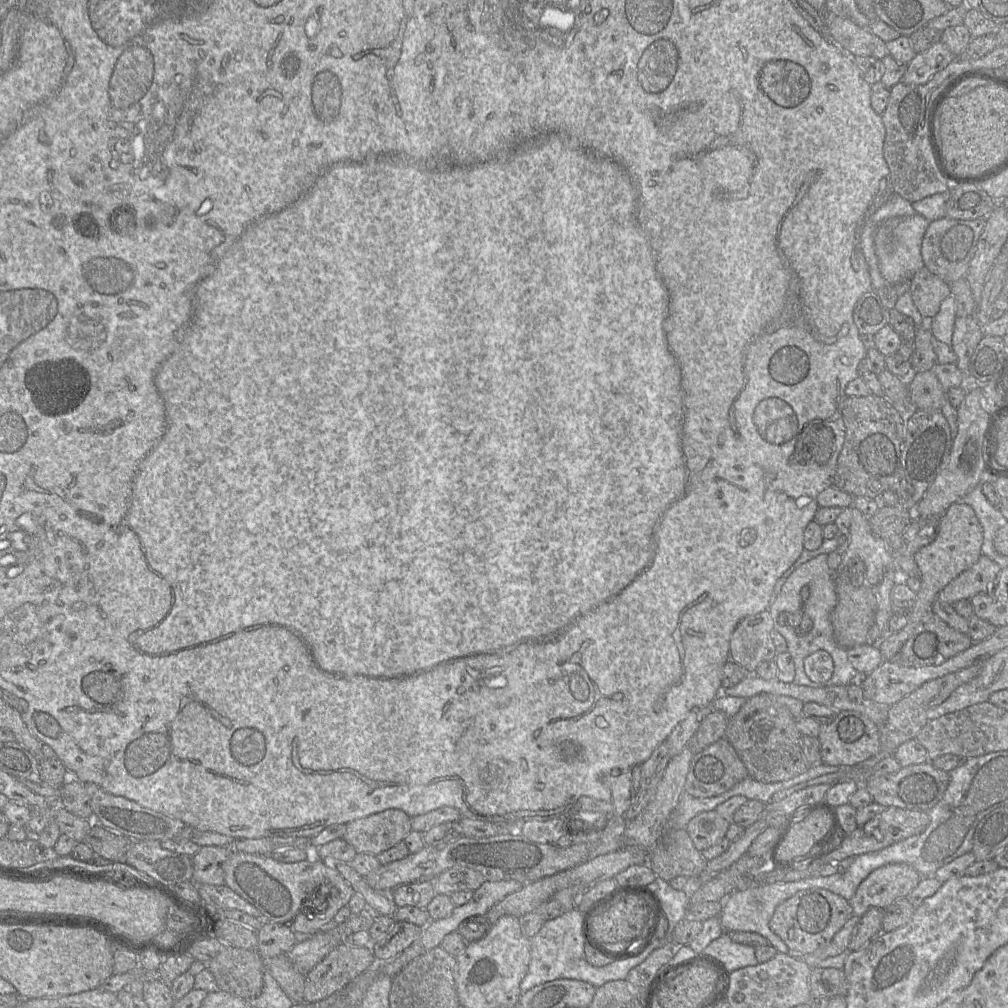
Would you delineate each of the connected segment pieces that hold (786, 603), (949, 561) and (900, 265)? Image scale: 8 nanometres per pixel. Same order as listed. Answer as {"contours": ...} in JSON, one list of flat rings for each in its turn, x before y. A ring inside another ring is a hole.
{"contours":[[[820,554,805,563,801,564,785,581,780,593,773,603,768,607,768,611,773,620,773,628,777,630,786,640,788,652,794,662,794,679,796,685,806,685,810,687,827,687,827,686,848,686,850,683,858,680,859,673,848,660,847,650,840,647,835,641,833,627,831,623,831,614,837,603,837,594,835,586,835,573,827,564,828,554],[803,586,808,586,810,595,806,602,803,603,800,590],[780,614,791,614,793,618,799,620,801,624,798,627,792,627,788,623,789,616,784,619,784,622,778,623]],[[963,502,952,504,940,517,934,540,914,554,914,560,920,571,920,589,915,604,910,610,910,619,906,626,897,632,888,633,878,643,877,646,884,660,893,660,922,618,932,610,938,593,954,578,978,561,981,556,982,543,982,527,973,508]],[[918,213,908,217,893,217,884,221,875,232,875,253,879,259,879,269,883,278,889,282,879,289,878,295,888,310,895,308,898,299,895,284,911,281,916,272,924,267,921,245,930,222]]]}

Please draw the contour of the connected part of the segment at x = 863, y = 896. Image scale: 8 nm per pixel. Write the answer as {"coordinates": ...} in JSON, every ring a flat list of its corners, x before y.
{"coordinates":[[904,863,887,864,873,870,849,900,852,915,860,918,871,908,886,908,895,900,907,897,921,879,913,867]]}

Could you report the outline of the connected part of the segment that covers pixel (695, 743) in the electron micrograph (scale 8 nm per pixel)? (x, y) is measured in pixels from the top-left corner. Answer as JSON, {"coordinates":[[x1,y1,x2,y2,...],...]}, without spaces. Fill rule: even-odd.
{"coordinates":[[713,710,708,713,688,743,692,753,699,753,717,740,725,737,728,720,729,718,723,712]]}

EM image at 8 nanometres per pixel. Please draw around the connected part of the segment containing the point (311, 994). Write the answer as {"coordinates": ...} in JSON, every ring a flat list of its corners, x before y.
{"coordinates":[[339,944,307,973,304,1002,318,1002,343,990,376,961,370,946]]}

